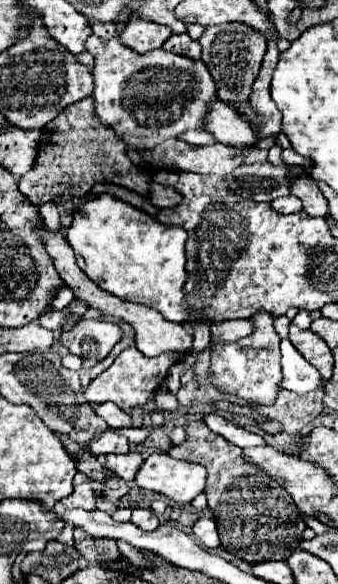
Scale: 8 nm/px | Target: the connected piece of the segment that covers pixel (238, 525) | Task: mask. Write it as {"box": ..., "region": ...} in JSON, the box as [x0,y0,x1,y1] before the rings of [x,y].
{"box":[166,423,306,563],"region":[[[186,423],[184,429],[186,441],[182,445],[170,445],[166,453],[176,459],[206,467],[208,483],[204,491],[214,521],[218,523],[222,547],[248,563],[262,563],[274,559],[286,561],[288,555],[298,549],[302,541],[302,531],[306,527],[288,493],[278,483],[272,483],[272,479],[268,479],[268,475],[264,475],[258,467],[244,463],[242,449],[218,437],[210,429],[206,431],[204,423]]]}

